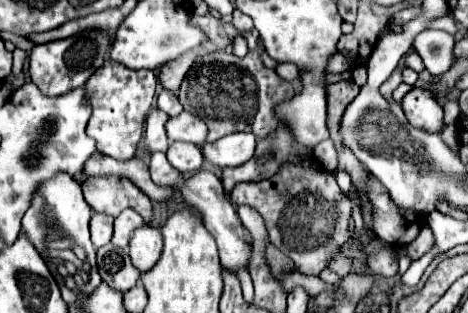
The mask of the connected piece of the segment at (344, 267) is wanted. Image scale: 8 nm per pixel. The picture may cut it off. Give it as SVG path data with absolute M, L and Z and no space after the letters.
M338 250L338 252L328 260L328 268L330 268L332 272L336 272L340 278L346 276L346 274L350 274L350 272L352 272L352 260L348 258L346 250Z

